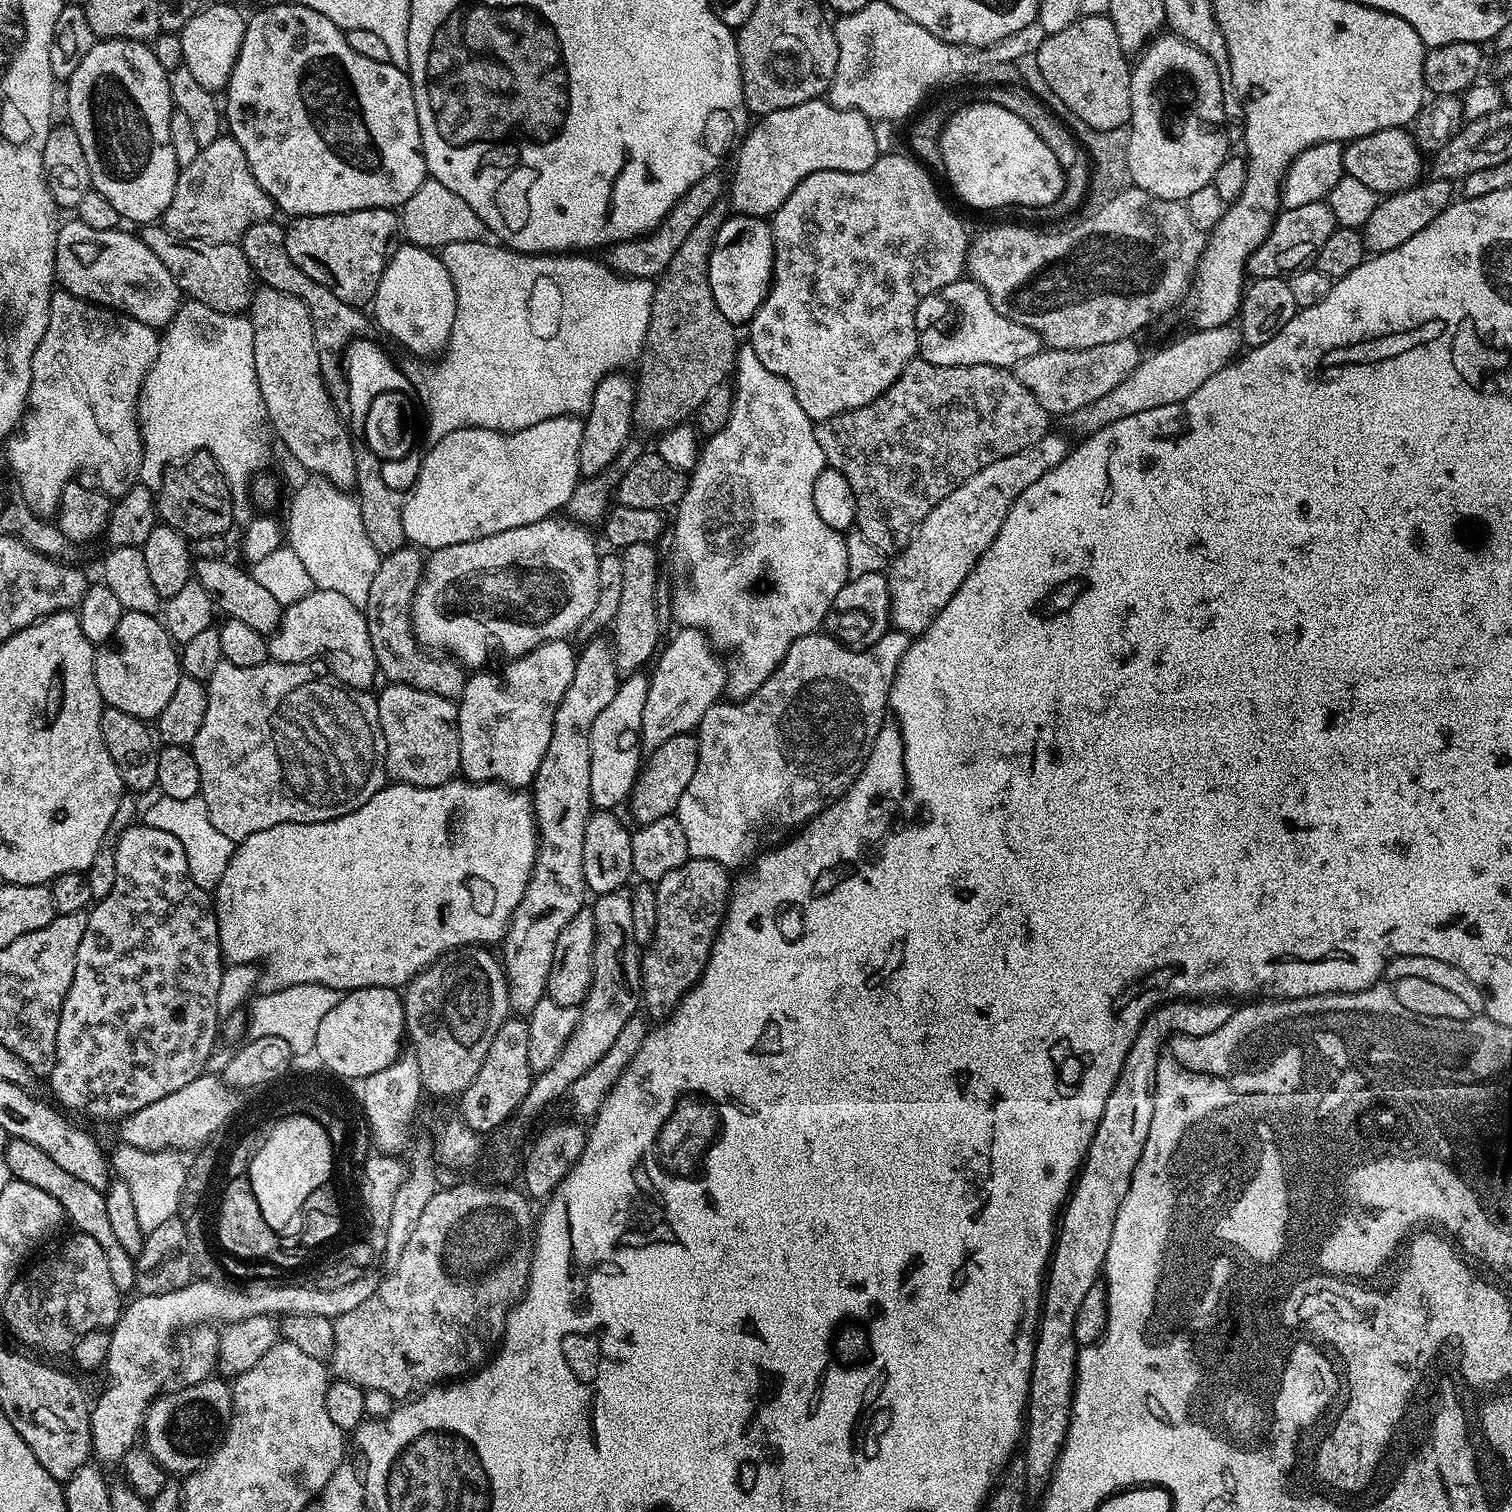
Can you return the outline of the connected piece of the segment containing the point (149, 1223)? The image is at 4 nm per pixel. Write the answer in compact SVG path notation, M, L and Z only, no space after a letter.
M123 1142L117 1145L117 1148L110 1152L111 1171L115 1175L116 1172L120 1175L117 1176L119 1183L124 1184L134 1198L138 1226L142 1226L145 1234L153 1232L155 1228L162 1226L162 1222L166 1222L181 1211L185 1161L180 1161L181 1153L176 1150L151 1152Z

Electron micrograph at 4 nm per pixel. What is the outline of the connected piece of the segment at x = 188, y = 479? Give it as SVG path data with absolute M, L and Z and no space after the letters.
M194 452L179 466L169 467L160 479L155 497L159 519L187 536L189 541L195 542L211 535L223 536L232 524L234 493L228 486L224 471L209 452Z

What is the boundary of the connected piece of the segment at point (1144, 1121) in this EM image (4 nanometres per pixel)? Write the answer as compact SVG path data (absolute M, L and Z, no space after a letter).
M1220 1000L1171 1001L1162 1004L1144 1020L1134 1042L1131 1043L1130 1050L1127 1051L1114 1090L1106 1100L1103 1116L1099 1120L1099 1126L1096 1127L1073 1189L1077 1192L1120 1192L1120 1198L1125 1200L1138 1159L1145 1149L1150 1125L1154 1120L1157 1068L1166 1041L1174 1035L1202 1037L1214 1033L1232 1017L1234 1008L1228 1004L1231 1003Z

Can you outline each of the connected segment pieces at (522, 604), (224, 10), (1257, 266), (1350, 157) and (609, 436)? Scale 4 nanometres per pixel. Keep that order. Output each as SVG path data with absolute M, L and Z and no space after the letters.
M549 518L546 520L539 520L538 522L534 522L530 526L518 526L514 530L502 530L502 534L490 534L486 538L478 538L474 542L462 542L461 544L455 544L454 546L446 546L445 548L435 549L435 551L429 555L432 557L427 557L424 570L420 573L420 584L416 588L416 596L412 600L412 634L416 638L416 643L428 650L437 648L437 650L440 651L437 653L440 654L447 653L451 659L459 662L465 669L480 670L483 669L485 665L487 665L484 663L486 663L487 660L491 658L492 652L501 652L502 655L508 656L504 658L515 658L517 656L524 656L528 652L533 652L533 650L535 650L539 644L545 644L551 640L563 640L565 638L571 637L571 632L575 633L577 629L579 629L580 623L582 623L582 621L584 621L584 619L586 619L587 616L589 616L594 610L594 606L598 602L598 594L600 593L600 587L598 586L598 562L600 561L600 556L598 555L598 551L596 552L596 544L594 541L592 541L592 536L588 532L591 531L589 531L587 527L584 527L580 524L573 524L572 521L567 518Z
M212 3L202 10L178 33L180 52L184 55L183 67L194 74L194 79L201 85L213 90L224 90L236 65L238 54L242 50L242 38L246 23L245 13L240 13L232 4Z
M1324 200L1306 202L1306 206L1284 208L1272 223L1270 234L1264 239L1262 246L1258 246L1258 250L1254 250L1248 260L1247 271L1257 280L1291 274L1305 267L1315 257L1322 242L1326 242L1326 238L1330 238L1337 227L1334 214Z
M1387 128L1386 130L1378 130L1374 134L1366 134L1360 136L1356 140L1347 141L1344 148L1344 170L1350 178L1358 178L1358 182L1370 186L1370 190L1374 190L1377 194L1391 194L1394 192L1405 192L1413 187L1421 179L1422 173L1426 168L1426 160L1424 162L1421 149L1418 147L1415 139L1411 135L1407 136L1404 128Z
M624 374L608 376L596 388L590 410L583 421L582 442L578 450L581 477L587 478L606 470L618 458L624 445L629 443L628 431L633 431L632 407L636 397L636 386Z

